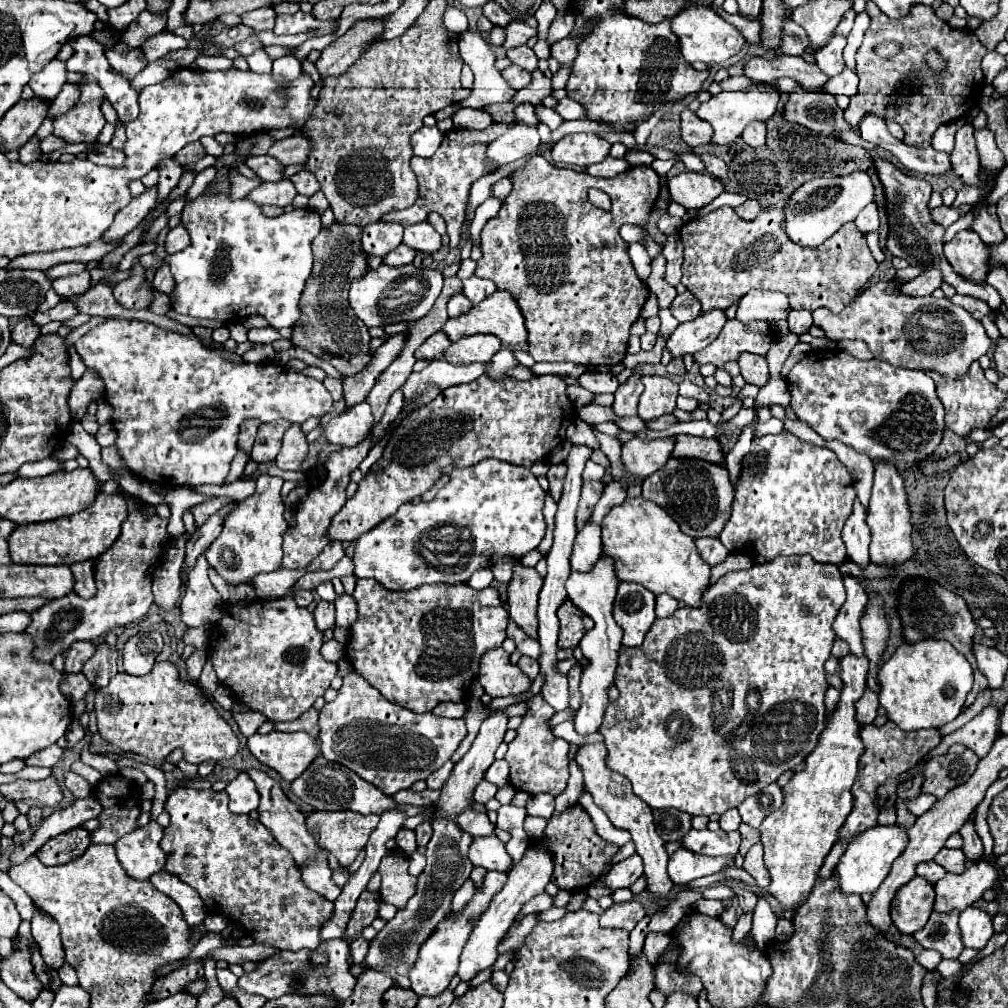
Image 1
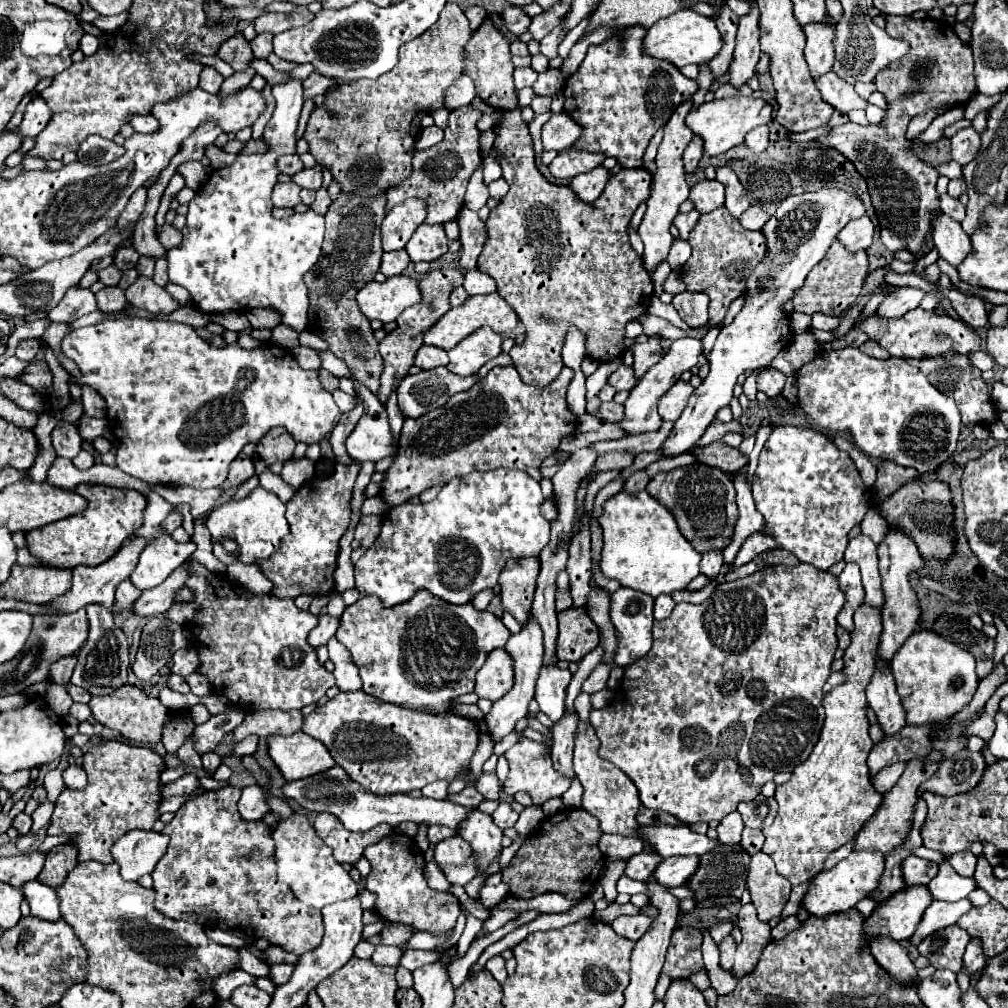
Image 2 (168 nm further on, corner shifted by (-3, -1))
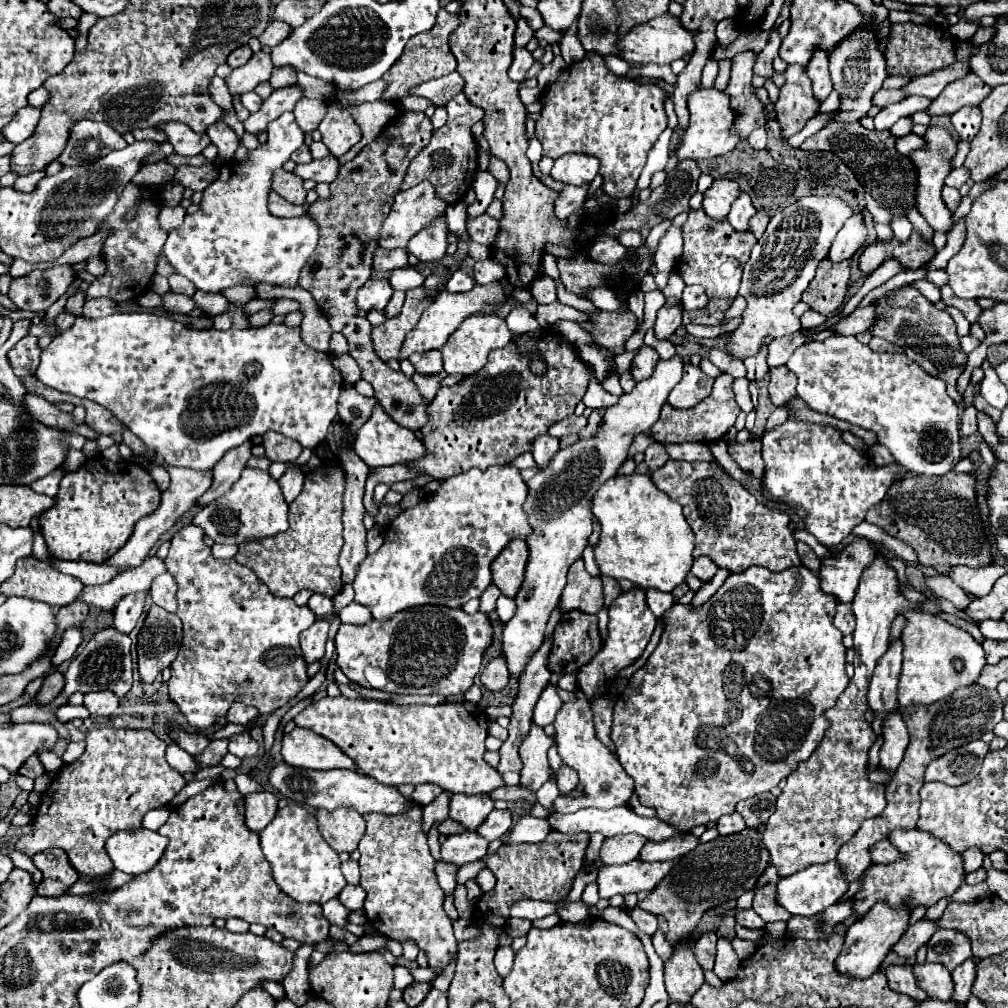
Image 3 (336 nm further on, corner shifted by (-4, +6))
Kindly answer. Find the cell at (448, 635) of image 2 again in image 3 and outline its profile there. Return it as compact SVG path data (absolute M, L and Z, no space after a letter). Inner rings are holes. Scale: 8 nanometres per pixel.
M420 606L412 610L404 610L396 614L392 620L372 620L366 626L352 626L352 624L340 624L340 630L336 634L336 664L338 668L350 678L350 682L368 688L368 680L364 676L364 670L372 664L378 666L388 682L382 688L384 692L390 694L462 694L466 692L474 676L480 670L482 664L482 654L492 642L492 626L486 614L476 612L476 614L466 614L464 610L456 608L436 608L436 606Z

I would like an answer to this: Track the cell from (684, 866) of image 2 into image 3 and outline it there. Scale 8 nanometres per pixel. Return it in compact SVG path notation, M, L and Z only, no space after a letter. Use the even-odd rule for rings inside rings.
M676 860L668 862L628 862L622 866L602 866L598 872L598 888L600 898L612 898L616 894L638 894L644 890L652 890L664 874L668 874L668 868L672 868Z

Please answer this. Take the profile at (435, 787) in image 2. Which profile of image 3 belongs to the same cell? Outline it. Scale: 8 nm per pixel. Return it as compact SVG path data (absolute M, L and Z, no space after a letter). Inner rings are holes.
M418 784L410 798L412 798L416 804L426 806L426 804L430 804L430 802L440 794L440 792L442 792L440 786L434 786L434 784Z

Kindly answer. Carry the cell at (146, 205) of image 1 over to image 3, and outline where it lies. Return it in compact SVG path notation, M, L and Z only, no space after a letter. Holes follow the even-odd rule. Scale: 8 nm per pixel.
M56 266L50 270L34 270L28 276L14 278L8 298L18 310L46 312L60 296L66 294L72 284L74 272L70 266Z

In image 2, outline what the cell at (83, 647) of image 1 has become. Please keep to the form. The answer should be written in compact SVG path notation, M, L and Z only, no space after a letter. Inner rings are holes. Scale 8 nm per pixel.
M67 655L67 657L59 659L59 661L55 661L55 663L51 665L51 675L49 675L49 677L51 677L53 681L65 685L65 683L71 679L71 673L73 673L73 669L75 669L75 663L77 663L77 655Z

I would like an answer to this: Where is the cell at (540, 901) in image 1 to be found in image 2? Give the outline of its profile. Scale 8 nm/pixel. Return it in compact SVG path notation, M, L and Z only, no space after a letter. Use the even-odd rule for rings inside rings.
M495 955L493 959L489 959L487 961L487 965L485 965L485 969L499 981L499 983L503 983L505 979L507 979L507 971L505 971L505 959L501 957L501 955Z

